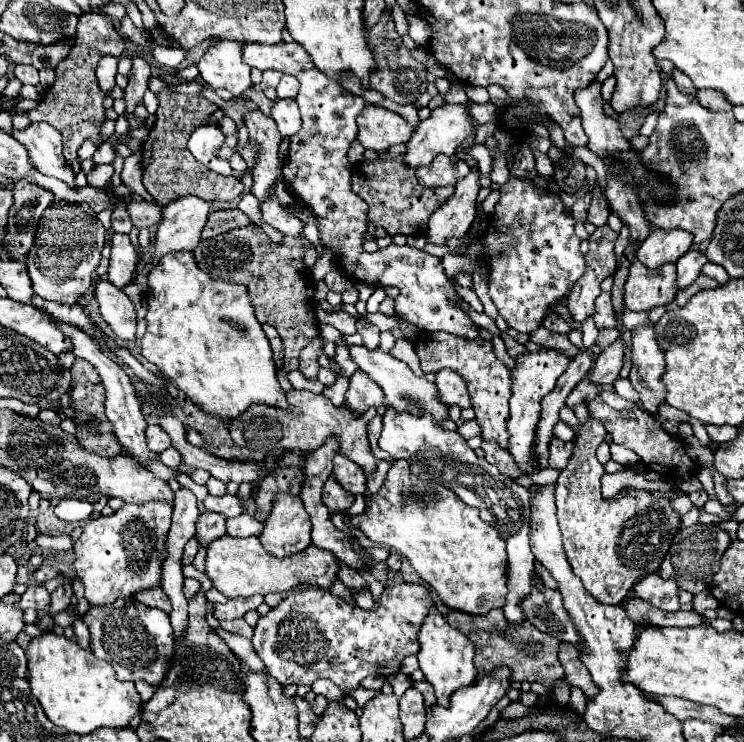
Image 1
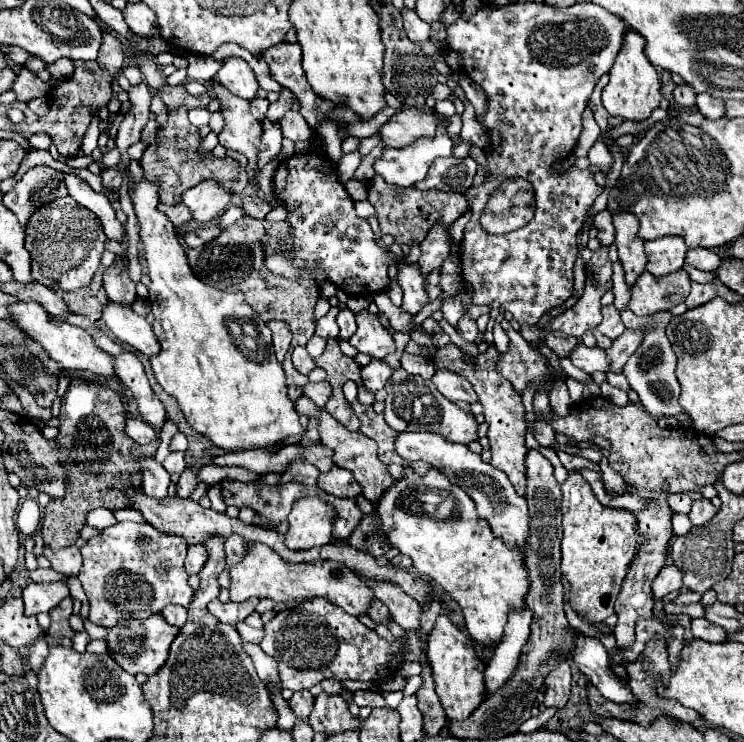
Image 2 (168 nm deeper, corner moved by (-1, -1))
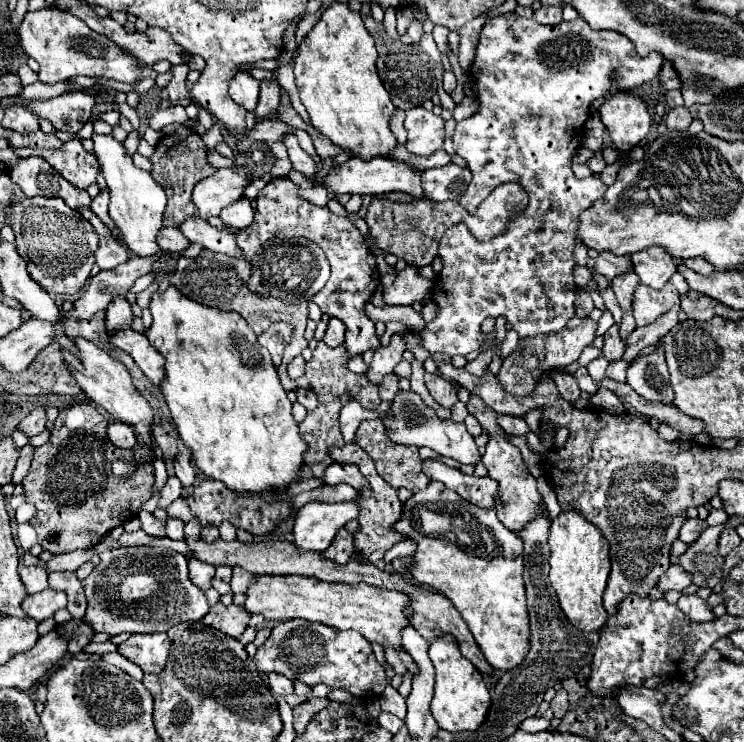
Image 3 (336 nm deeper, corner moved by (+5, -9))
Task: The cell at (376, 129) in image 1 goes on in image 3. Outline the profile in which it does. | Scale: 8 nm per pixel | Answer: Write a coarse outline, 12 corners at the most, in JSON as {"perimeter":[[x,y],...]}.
{"perimeter":[[406,110],[406,148],[430,156],[444,144],[444,120]]}

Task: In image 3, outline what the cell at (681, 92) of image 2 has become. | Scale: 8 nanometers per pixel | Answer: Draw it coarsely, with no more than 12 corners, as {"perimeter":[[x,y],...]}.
{"perimeter":[[684,106],[666,112],[668,130],[686,130],[692,122]]}

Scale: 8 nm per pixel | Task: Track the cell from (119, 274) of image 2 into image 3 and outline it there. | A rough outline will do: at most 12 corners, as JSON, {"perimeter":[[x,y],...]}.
{"perimeter":[[126,298],[106,308],[108,332],[130,328],[132,308]]}

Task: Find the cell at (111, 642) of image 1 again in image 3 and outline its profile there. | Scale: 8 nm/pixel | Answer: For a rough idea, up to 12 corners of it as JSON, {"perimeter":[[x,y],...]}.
{"perimeter":[[132,634],[118,652],[158,674],[168,658],[166,634]]}

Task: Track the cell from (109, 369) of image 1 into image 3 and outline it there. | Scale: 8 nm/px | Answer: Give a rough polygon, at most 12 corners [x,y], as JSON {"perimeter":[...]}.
{"perimeter":[[140,510],[142,528],[150,536],[166,536],[164,522],[152,512]]}

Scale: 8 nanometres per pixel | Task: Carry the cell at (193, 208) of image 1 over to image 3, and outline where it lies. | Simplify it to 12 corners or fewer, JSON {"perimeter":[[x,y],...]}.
{"perimeter":[[220,168],[200,180],[192,202],[202,220],[242,198],[246,168]]}

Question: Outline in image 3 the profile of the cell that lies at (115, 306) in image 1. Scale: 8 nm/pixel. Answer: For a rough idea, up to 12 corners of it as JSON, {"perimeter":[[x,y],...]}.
{"perimeter":[[132,328],[110,342],[128,352],[154,384],[164,378],[164,358],[146,334]]}

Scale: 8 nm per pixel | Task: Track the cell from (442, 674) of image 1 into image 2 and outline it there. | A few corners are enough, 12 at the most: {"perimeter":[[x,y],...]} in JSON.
{"perimeter":[[448,616],[428,636],[428,662],[450,720],[486,696],[486,664]]}

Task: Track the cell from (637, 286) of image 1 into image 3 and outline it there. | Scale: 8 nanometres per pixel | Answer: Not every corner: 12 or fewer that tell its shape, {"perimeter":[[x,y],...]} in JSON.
{"perimeter":[[670,282],[662,290],[640,284],[632,302],[636,324],[652,324],[680,304]]}

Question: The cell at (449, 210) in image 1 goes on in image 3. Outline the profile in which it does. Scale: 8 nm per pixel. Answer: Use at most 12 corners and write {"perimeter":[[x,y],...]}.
{"perimeter":[[418,266],[398,272],[384,290],[386,304],[412,304],[430,296],[432,282]]}

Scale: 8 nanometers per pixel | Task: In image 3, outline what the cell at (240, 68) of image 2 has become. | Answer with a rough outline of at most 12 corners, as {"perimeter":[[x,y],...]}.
{"perimeter":[[238,72],[230,80],[230,98],[248,112],[256,108],[258,82]]}

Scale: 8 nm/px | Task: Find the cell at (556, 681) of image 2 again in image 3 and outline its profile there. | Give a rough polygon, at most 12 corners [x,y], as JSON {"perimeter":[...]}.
{"perimeter":[[564,688],[550,702],[554,718],[562,718],[568,710],[568,694]]}

